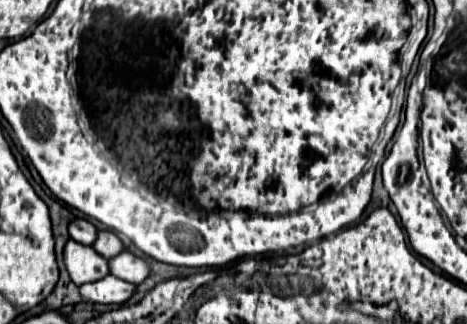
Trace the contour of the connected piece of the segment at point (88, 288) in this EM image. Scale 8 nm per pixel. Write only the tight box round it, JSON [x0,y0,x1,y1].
[80,275,136,303]

